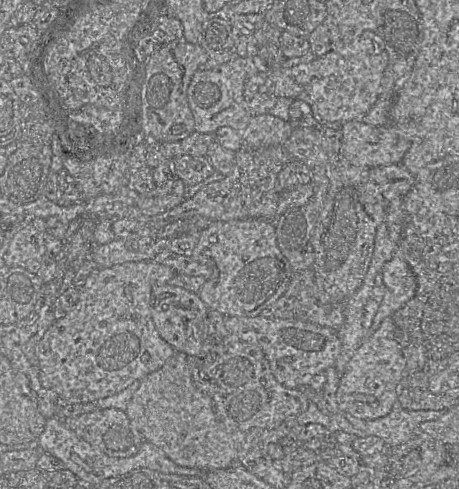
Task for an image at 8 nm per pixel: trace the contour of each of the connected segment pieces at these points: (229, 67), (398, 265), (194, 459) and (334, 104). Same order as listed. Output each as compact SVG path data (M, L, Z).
M235 57L209 70L197 70L188 87L188 102L194 117L195 131L215 133L218 128L229 126L242 132L248 126L252 114L244 99L244 84L259 73L252 57Z
M399 243L395 245L397 252L390 261L385 263L381 271L385 293L372 326L368 329L368 338L379 328L385 318L392 317L412 299L417 290L416 277L402 254L399 253Z
M175 352L158 370L140 380L125 413L131 425L140 433L144 441L154 444L175 464L197 469L228 469L237 463L238 453L246 433L226 428L216 417L212 399L198 389L187 366L187 355Z
M365 31L359 38L349 41L349 40L341 40L337 43L337 45L328 53L321 57L317 57L315 60L294 66L292 68L285 68L285 67L270 67L268 72L263 72L268 75L271 81L271 88L273 88L274 94L279 97L289 97L294 100L302 100L310 105L312 109L312 113L315 118L323 123L324 125L341 125L345 122L352 121L352 120L360 120L372 109L375 103L378 100L380 95L380 86L381 81L384 76L386 67L388 65L388 53L384 44L383 39L373 31Z

